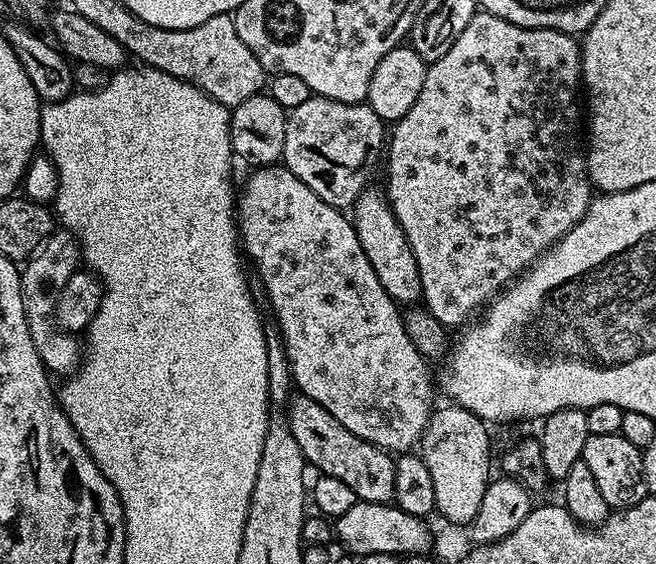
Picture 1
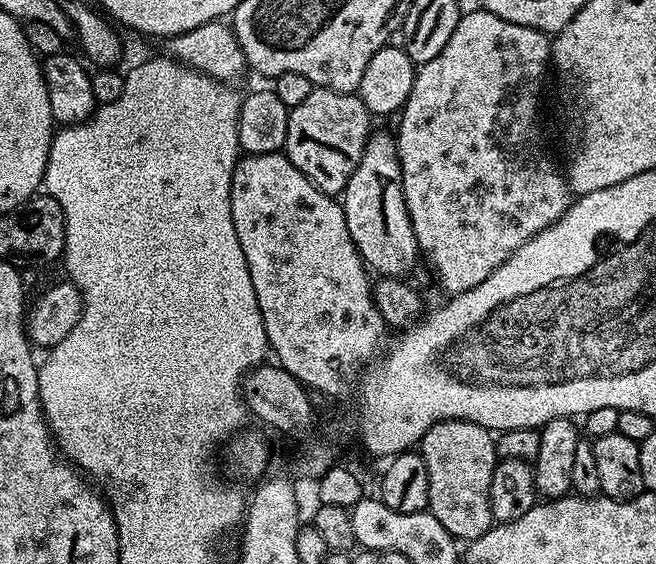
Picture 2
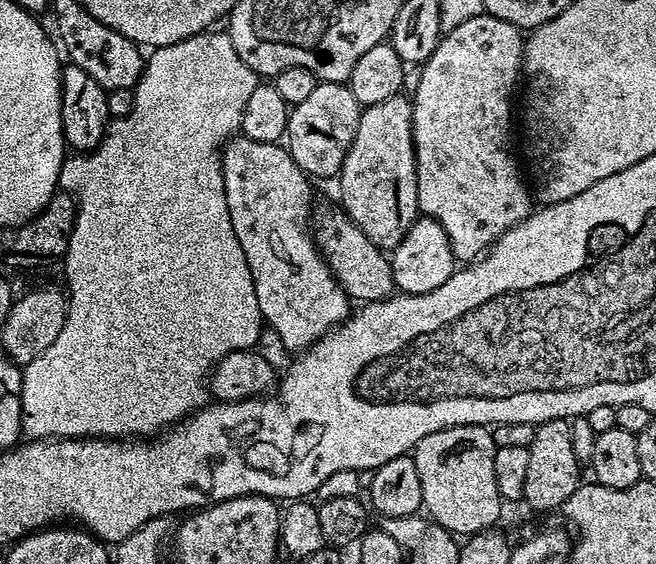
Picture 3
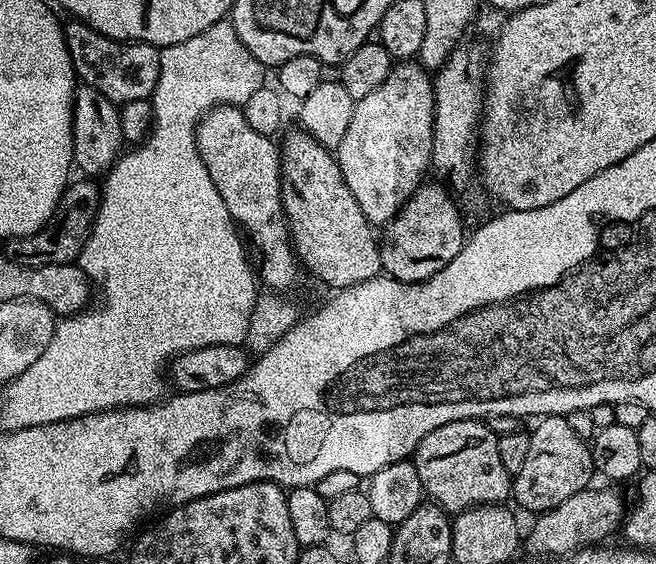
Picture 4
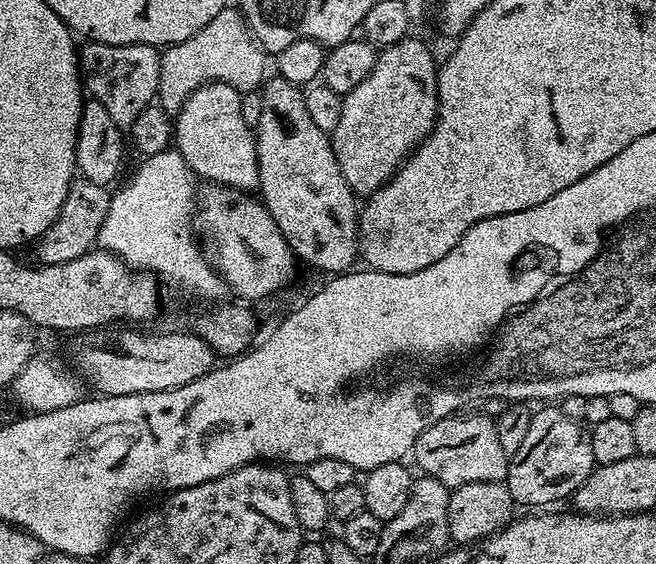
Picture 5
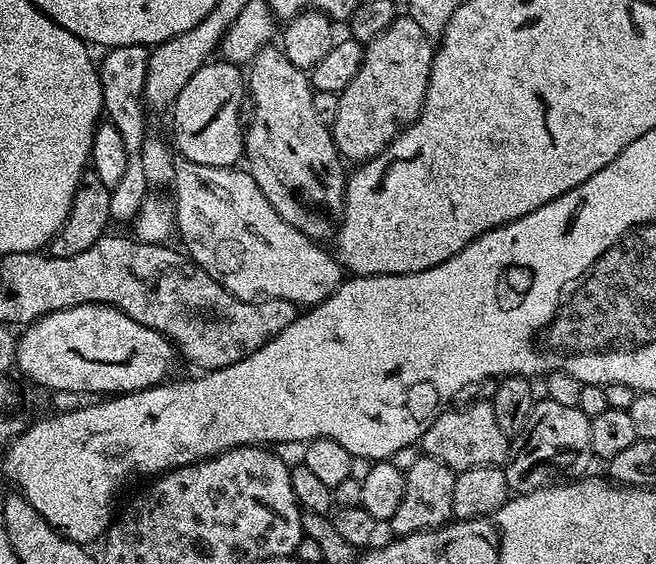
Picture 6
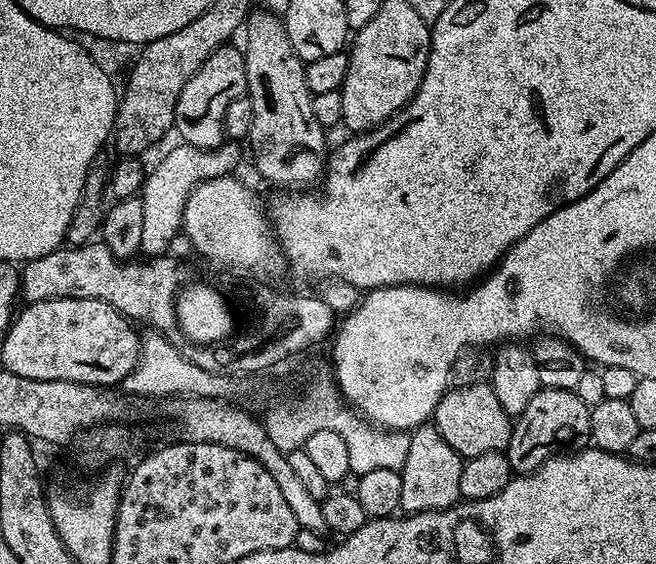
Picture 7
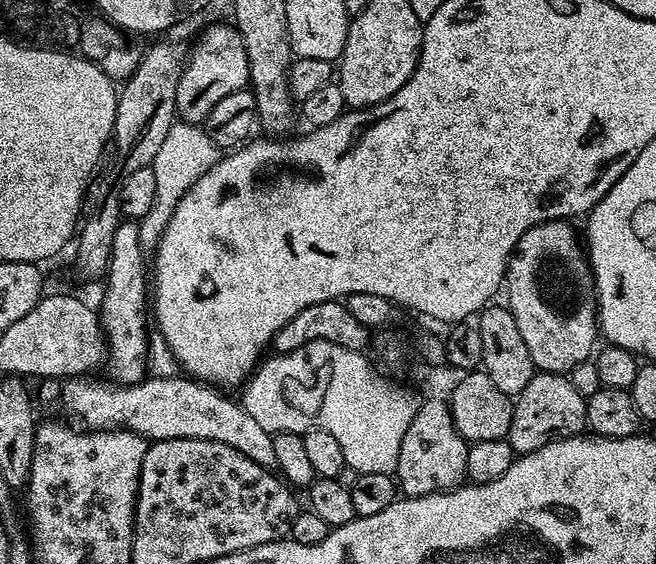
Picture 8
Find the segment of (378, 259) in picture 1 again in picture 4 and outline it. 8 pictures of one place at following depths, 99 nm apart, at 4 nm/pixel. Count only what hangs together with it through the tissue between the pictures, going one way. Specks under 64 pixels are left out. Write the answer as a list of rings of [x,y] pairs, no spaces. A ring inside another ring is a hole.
[[[419,62],[393,63],[382,86],[352,106],[350,126],[334,150],[354,202],[373,226],[386,226],[425,179],[432,162],[432,81]]]

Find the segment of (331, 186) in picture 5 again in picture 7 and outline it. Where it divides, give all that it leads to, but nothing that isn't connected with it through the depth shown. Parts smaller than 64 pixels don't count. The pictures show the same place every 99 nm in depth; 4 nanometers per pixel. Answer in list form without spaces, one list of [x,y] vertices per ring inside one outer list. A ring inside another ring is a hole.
[[[253,10],[248,13],[246,31],[243,33],[242,51],[246,62],[246,95],[254,106],[254,122],[246,137],[246,144],[252,147],[252,156],[256,159],[256,168],[264,180],[270,180],[280,188],[306,188],[319,179],[326,166],[324,136],[326,129],[314,118],[312,109],[313,95],[308,91],[304,77],[305,61],[300,59],[286,34],[283,19],[272,12]]]

